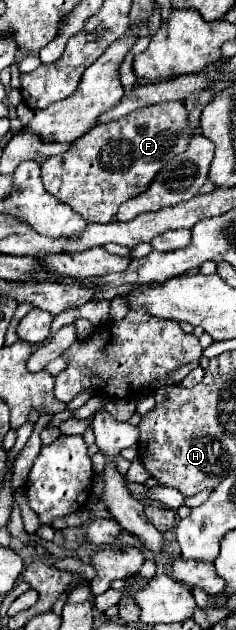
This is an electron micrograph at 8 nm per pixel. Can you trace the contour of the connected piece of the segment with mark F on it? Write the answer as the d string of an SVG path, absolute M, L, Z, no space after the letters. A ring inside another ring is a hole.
M168 101L156 107L142 107L128 113L122 119L94 127L92 131L76 139L76 143L72 143L72 147L66 153L48 157L41 165L42 183L50 195L58 197L62 203L69 205L80 217L84 217L84 221L110 223L124 201L146 191L148 183L152 183L152 177L156 177L156 173L160 173L160 169L170 159L186 151L192 135L194 131L190 129L188 111L184 103Z

